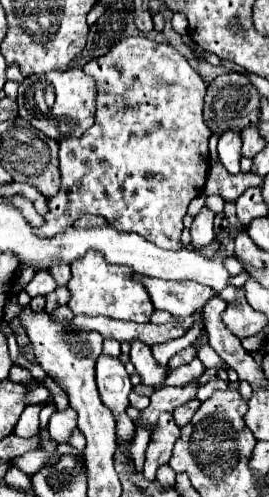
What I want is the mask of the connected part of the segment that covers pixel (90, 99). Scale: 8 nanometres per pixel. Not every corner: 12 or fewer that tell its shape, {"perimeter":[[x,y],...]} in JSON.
{"perimeter":[[78,67],[48,71],[56,91],[46,119],[50,139],[80,137],[94,125],[96,83]]}

